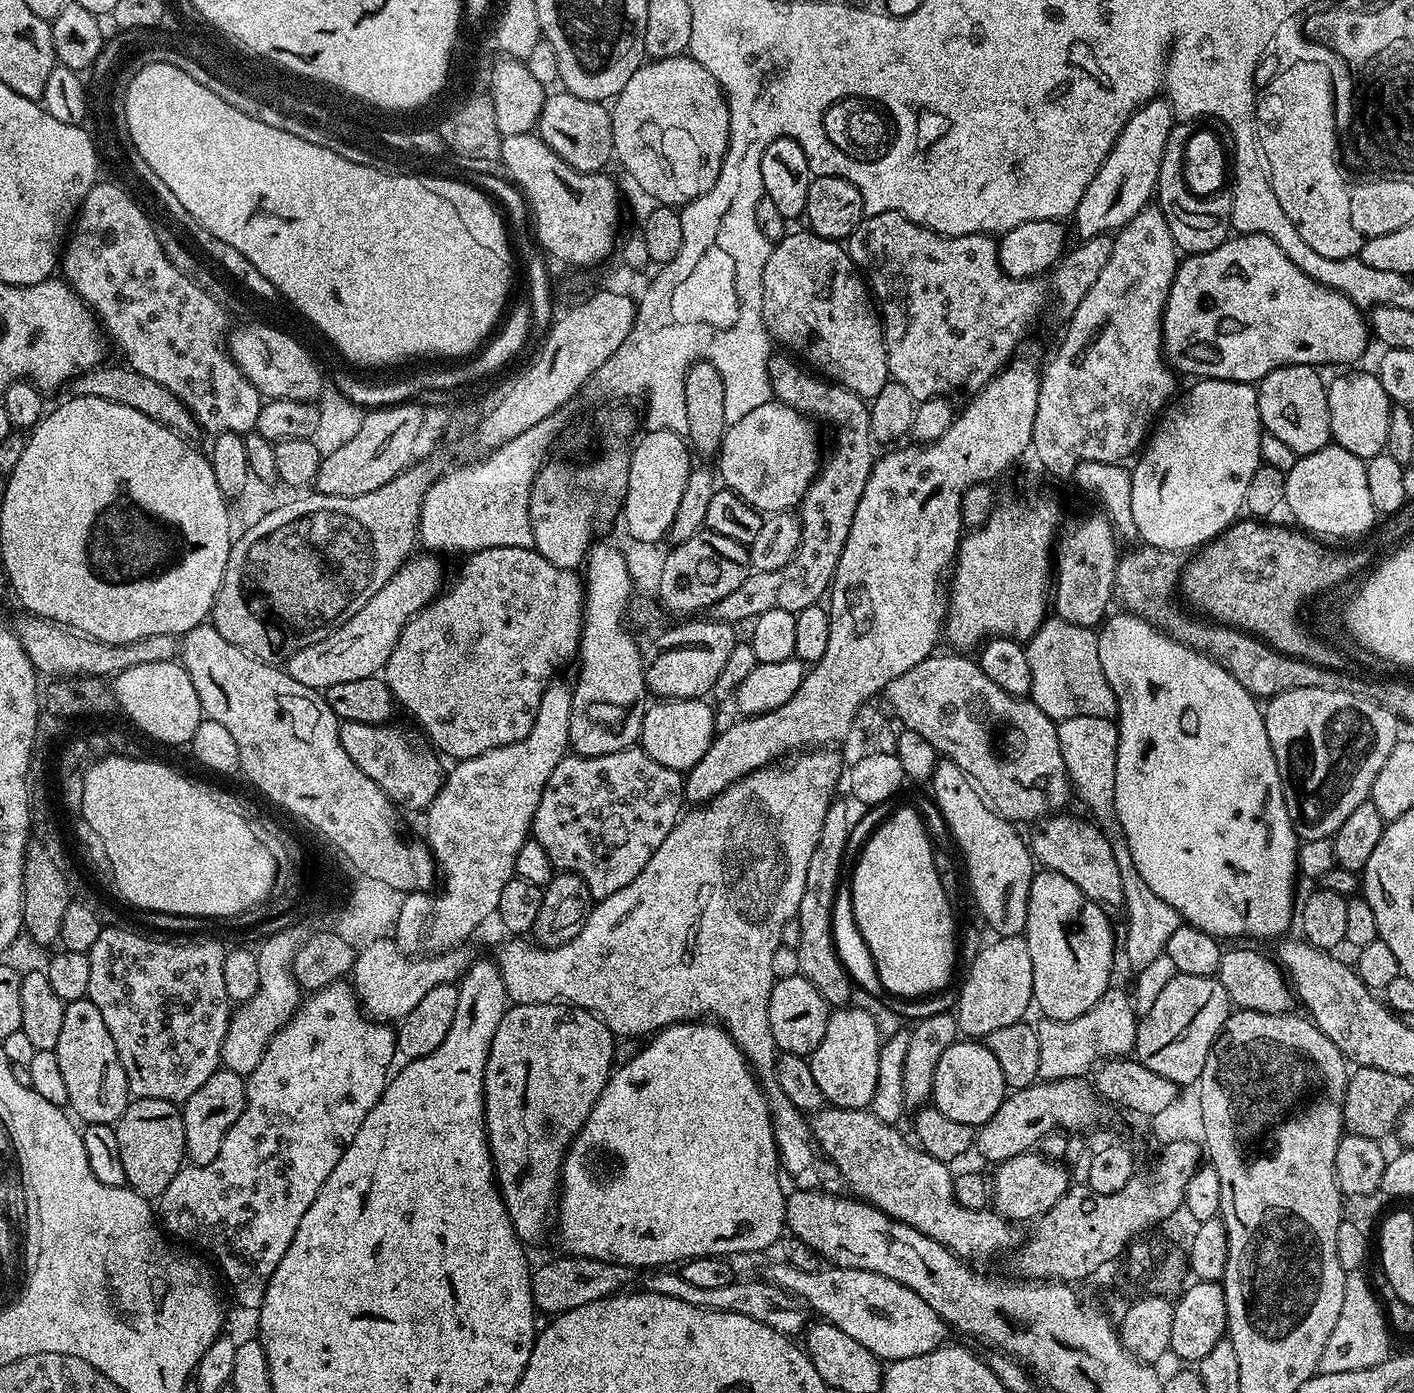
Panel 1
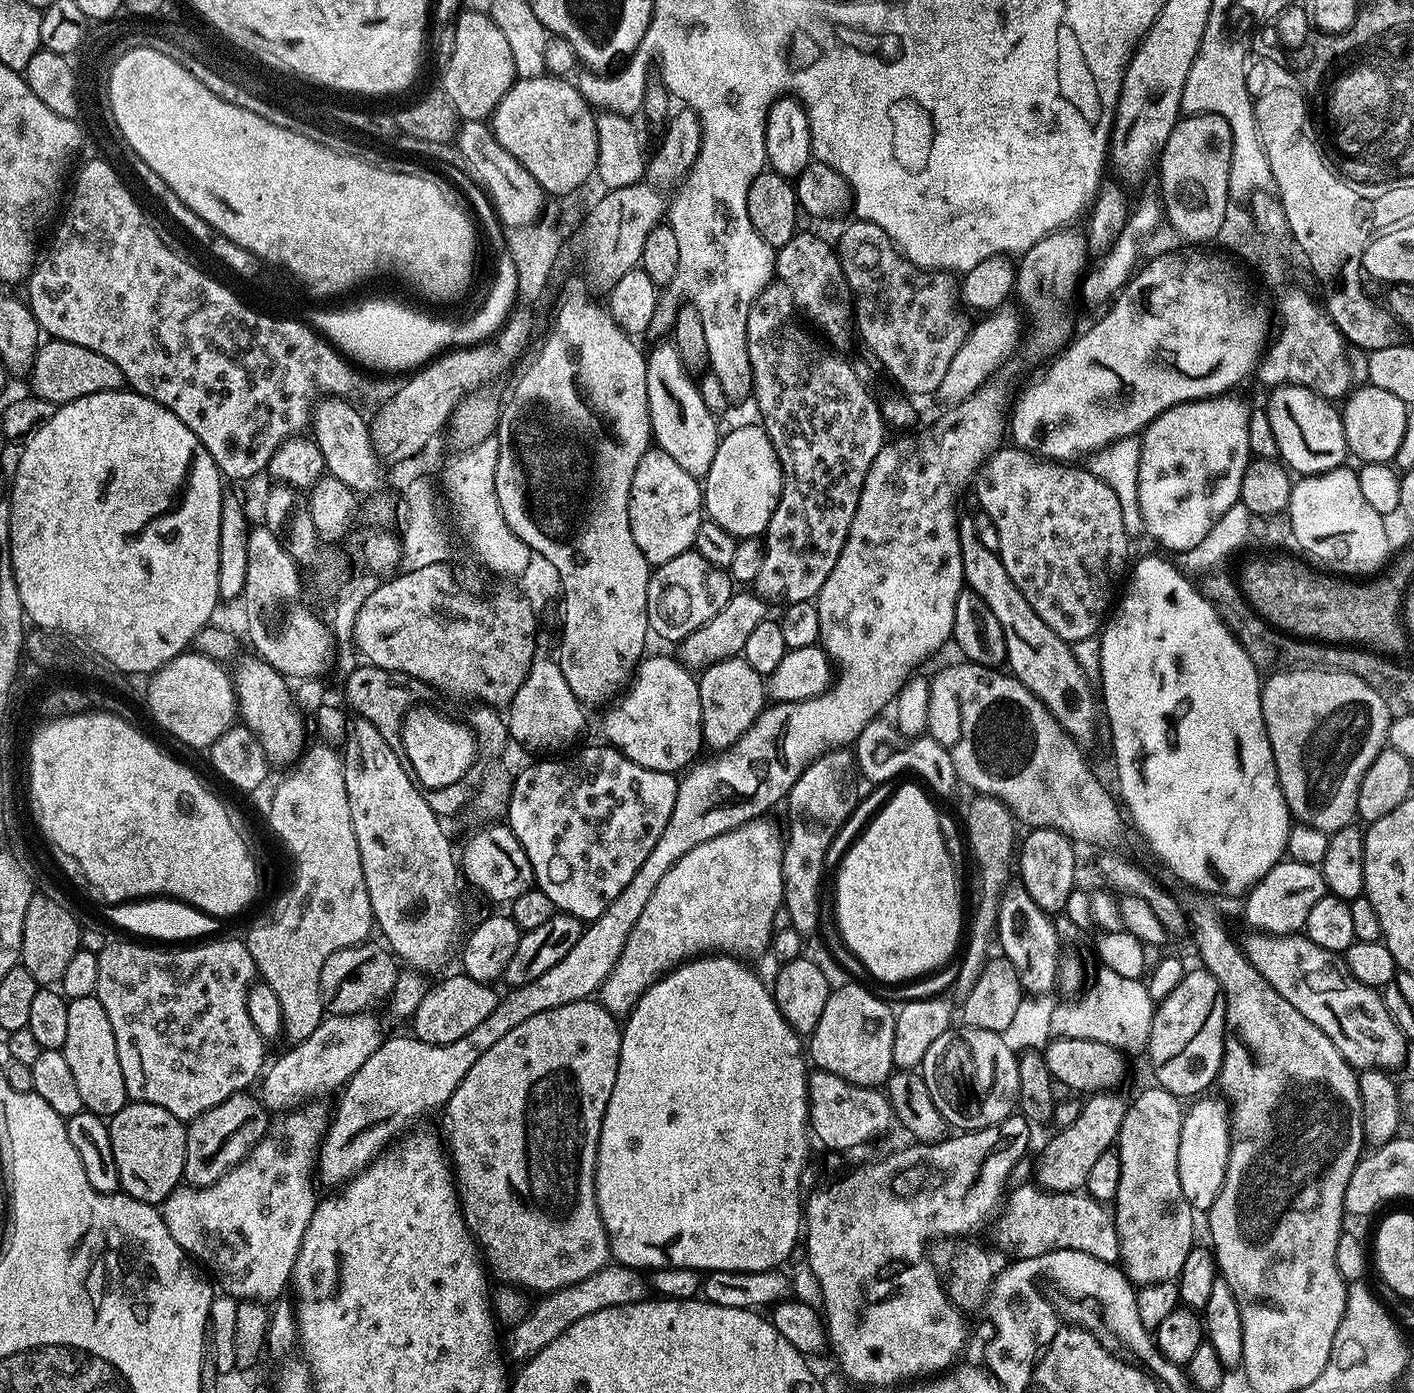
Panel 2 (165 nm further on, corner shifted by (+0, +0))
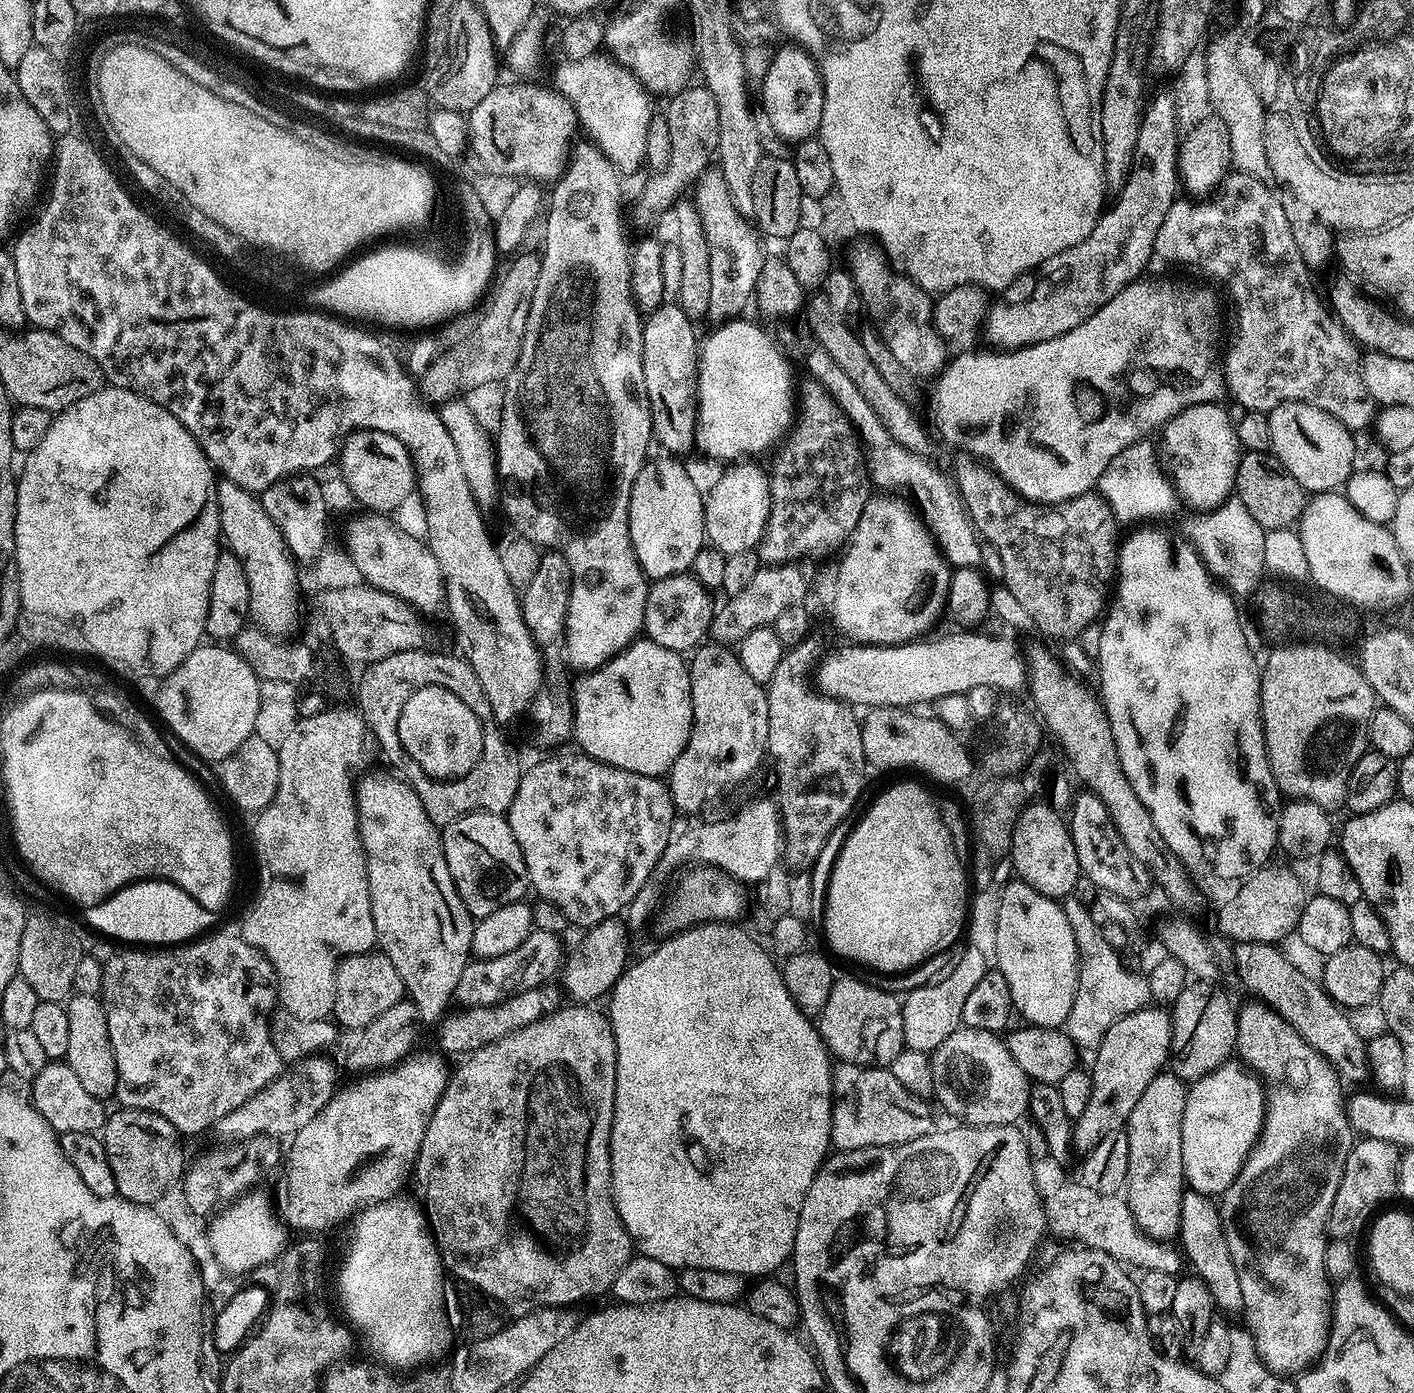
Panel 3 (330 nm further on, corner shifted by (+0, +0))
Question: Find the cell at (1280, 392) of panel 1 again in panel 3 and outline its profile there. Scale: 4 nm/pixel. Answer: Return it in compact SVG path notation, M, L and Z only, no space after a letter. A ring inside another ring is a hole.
M1286 402L1268 413L1270 422L1270 438L1272 455L1276 456L1290 474L1303 486L1305 493L1319 494L1343 489L1354 471L1355 442L1353 429L1347 428L1338 418L1326 414L1326 410L1318 410L1318 406L1310 406L1306 402Z

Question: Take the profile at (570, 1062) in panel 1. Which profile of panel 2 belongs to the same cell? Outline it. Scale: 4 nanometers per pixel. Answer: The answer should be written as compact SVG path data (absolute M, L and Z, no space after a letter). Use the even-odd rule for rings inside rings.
M592 998L566 1002L566 1006L554 1006L554 1010L542 1010L534 1014L534 1018L526 1018L526 1022L518 1022L514 1030L498 1038L498 1042L494 1042L494 1046L490 1046L490 1050L486 1050L486 1054L482 1054L482 1058L478 1058L474 1066L470 1066L466 1078L462 1078L458 1090L454 1090L454 1094L448 1099L446 1144L450 1149L450 1160L454 1165L462 1207L478 1237L479 1245L486 1251L487 1257L489 1254L492 1258L494 1268L502 1278L500 1280L509 1285L517 1285L525 1290L540 1290L540 1293L547 1294L558 1288L570 1286L574 1282L582 1282L582 1278L590 1278L594 1270L609 1263L608 1231L604 1229L596 1201L596 1151L600 1145L600 1131L606 1106L614 1090L614 1078L618 1078L621 1031L617 1017Z

